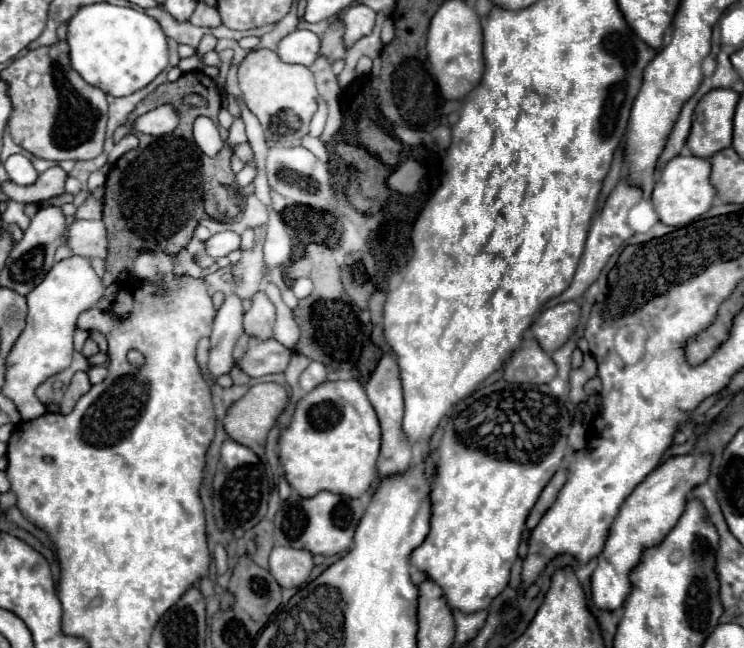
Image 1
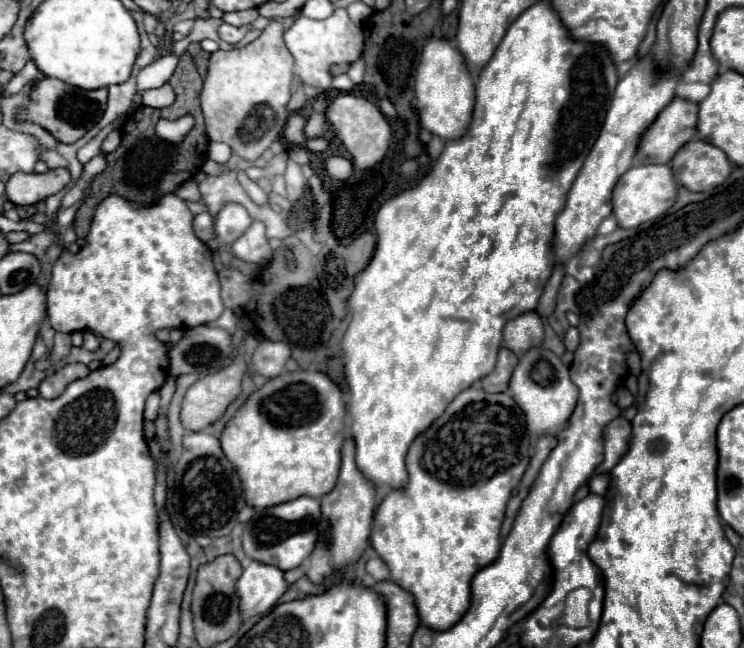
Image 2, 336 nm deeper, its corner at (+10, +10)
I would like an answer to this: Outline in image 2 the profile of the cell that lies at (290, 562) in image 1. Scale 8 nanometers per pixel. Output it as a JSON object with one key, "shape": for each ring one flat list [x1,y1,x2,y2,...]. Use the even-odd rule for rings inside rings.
{"shape":[[252,560,236,582,242,618,246,620,250,616,270,612,278,604,286,588,288,582,284,578,284,570,272,564,260,564,258,560]]}

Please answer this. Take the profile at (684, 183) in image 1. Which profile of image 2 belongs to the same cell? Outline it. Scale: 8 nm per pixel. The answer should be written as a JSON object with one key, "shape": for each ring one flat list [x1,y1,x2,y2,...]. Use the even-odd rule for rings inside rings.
{"shape":[[636,164,624,176,620,176,614,188,614,216,620,228,636,228,642,222,662,216,678,196,678,184,668,164]]}

